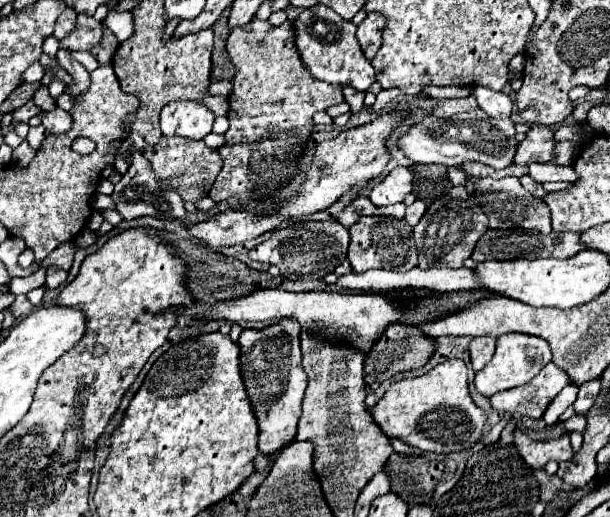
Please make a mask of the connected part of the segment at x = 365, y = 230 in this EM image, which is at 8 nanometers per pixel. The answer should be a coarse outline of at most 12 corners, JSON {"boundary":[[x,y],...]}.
{"boundary":[[360,217],[350,231],[354,271],[416,267],[412,227]]}

